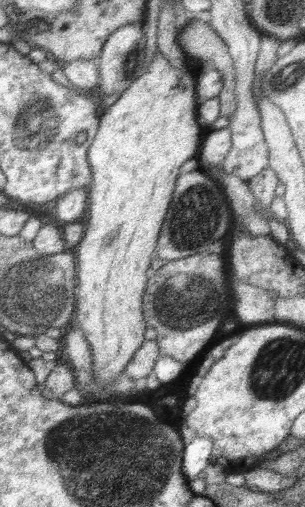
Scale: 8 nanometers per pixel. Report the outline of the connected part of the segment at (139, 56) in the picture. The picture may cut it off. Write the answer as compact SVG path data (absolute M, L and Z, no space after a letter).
M124 24L108 36L96 56L96 66L100 72L98 88L104 98L118 90L124 92L140 78L138 74L144 70L144 44L146 38L142 24Z

